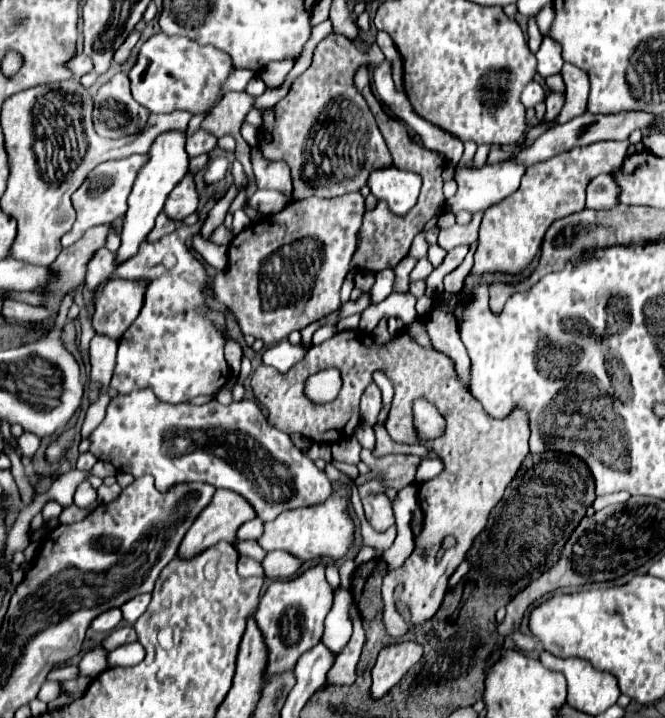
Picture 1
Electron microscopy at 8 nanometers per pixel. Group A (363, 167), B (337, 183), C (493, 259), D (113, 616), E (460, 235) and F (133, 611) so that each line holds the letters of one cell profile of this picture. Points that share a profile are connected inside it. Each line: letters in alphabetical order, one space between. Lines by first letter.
A B
C
D
E
F

